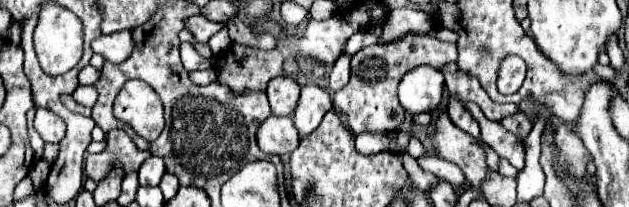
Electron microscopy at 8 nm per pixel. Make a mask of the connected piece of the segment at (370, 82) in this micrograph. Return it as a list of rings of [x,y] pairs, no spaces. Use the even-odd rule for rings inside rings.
[[[406,36],[384,46],[362,48],[352,56],[352,78],[342,90],[334,94],[334,106],[338,108],[338,112],[346,114],[348,126],[354,134],[372,130],[398,130],[404,122],[404,108],[400,106],[396,94],[402,74],[406,74],[406,70],[412,70],[412,66],[428,64],[434,68],[442,68],[456,59],[456,44],[436,40],[432,36]]]

